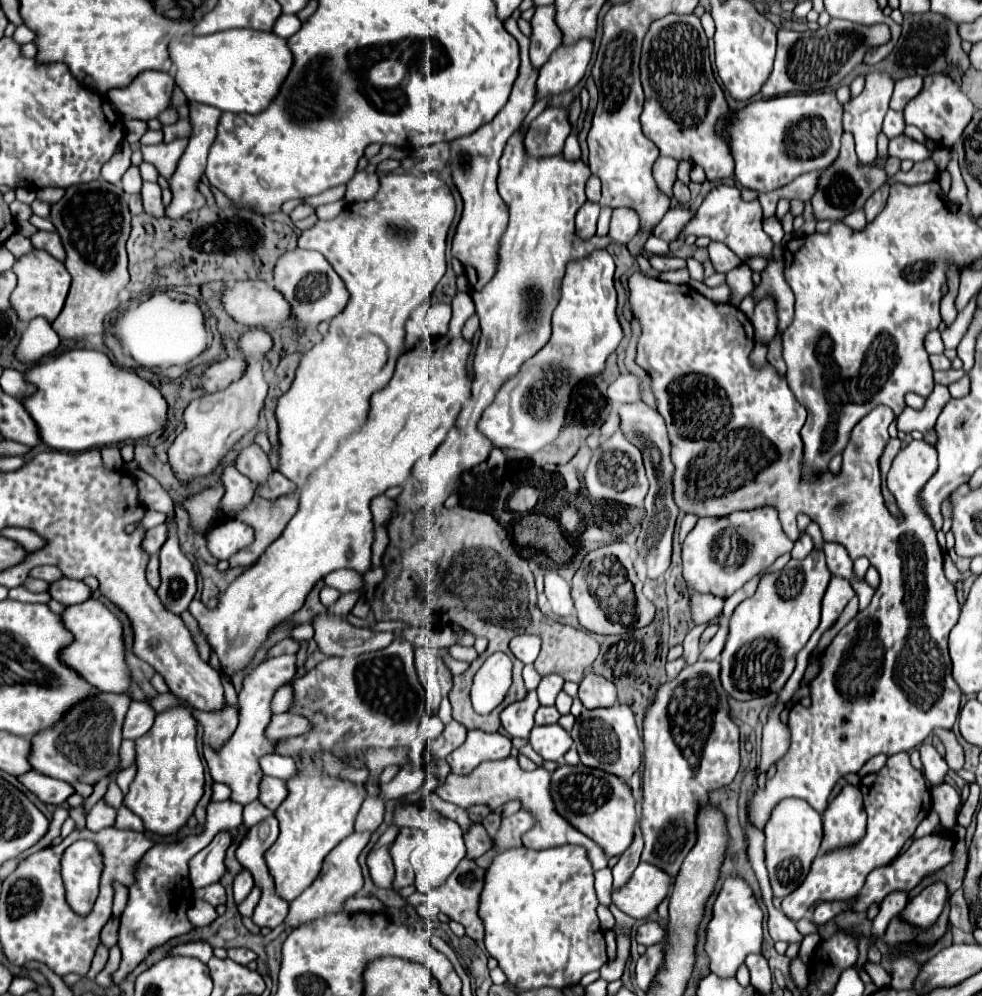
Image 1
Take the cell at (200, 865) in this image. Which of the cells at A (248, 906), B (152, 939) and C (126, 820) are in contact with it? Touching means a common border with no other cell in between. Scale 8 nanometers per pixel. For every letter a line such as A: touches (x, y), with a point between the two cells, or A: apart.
A: apart
B: touches (197, 853)
C: apart

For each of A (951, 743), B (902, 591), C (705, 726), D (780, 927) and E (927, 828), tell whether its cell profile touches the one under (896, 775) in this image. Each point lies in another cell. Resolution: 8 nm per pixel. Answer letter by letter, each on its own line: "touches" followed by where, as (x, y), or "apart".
A: apart
B: touches (899, 752)
C: apart
D: touches (786, 915)
E: touches (919, 823)

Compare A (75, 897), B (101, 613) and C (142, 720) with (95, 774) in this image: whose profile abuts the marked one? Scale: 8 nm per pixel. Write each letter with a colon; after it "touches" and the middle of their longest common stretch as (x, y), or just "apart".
A: apart
B: touches (112, 692)
C: touches (124, 718)

